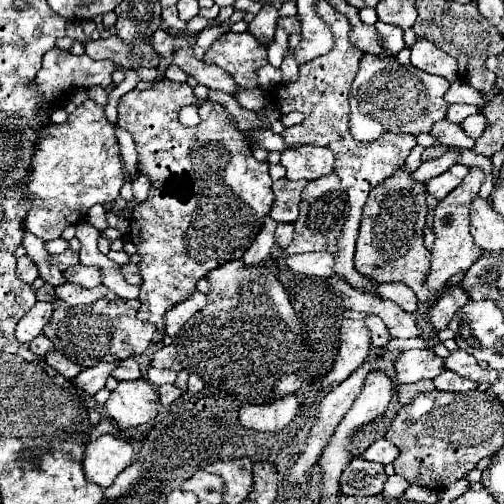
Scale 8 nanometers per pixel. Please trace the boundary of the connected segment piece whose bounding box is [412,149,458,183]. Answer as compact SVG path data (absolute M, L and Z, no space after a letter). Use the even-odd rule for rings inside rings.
M446 151L442 157L438 159L432 159L432 161L424 161L414 173L412 173L412 179L414 181L422 181L422 183L428 183L432 177L444 173L446 169L450 169L454 163L458 161L458 151Z

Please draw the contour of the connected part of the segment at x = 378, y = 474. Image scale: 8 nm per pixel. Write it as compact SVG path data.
M354 457L340 479L340 489L344 495L378 495L382 493L386 481L384 465L372 463L362 457Z

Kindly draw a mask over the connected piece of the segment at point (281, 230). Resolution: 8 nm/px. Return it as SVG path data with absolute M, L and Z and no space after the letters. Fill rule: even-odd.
M280 223L280 225L276 227L276 243L278 243L282 249L286 249L286 247L290 245L292 235L294 235L294 225L292 225L292 223Z

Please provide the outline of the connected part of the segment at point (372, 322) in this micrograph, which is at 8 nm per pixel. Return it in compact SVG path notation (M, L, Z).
M374 315L366 317L366 325L370 329L370 339L376 347L384 347L390 341L390 333L386 331L386 325L380 317L374 317Z

